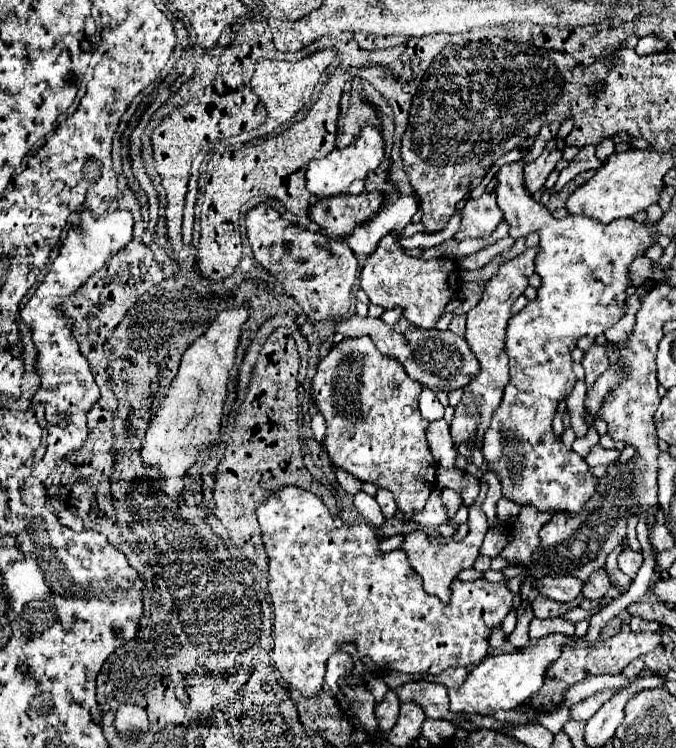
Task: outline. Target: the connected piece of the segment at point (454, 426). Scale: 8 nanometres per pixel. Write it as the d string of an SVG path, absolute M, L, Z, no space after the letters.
M539 246L535 248L527 248L525 252L521 252L519 256L503 262L497 270L497 274L485 284L485 292L481 302L471 308L467 312L467 334L465 340L469 344L469 348L473 350L473 354L479 360L479 374L463 388L463 398L461 402L455 406L455 416L451 420L451 436L453 436L453 444L455 450L459 450L459 446L467 446L467 444L475 444L477 448L481 448L483 442L483 434L489 428L491 416L497 410L497 406L501 404L503 398L503 388L509 382L509 368L507 368L507 354L503 352L503 338L505 338L505 328L507 328L507 320L511 318L511 306L513 302L525 292L525 288L529 286L529 276L535 272L535 260L539 254Z

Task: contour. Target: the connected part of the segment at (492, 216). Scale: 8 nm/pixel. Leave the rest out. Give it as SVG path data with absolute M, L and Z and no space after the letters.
M483 194L481 198L469 198L463 208L463 220L459 232L453 236L457 242L465 238L485 238L489 236L497 224L503 220L503 212L497 206L495 194Z

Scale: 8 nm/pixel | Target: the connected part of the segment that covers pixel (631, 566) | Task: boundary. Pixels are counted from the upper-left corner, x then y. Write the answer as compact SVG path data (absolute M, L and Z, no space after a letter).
M623 550L619 554L619 568L633 580L643 564L643 554L635 550Z

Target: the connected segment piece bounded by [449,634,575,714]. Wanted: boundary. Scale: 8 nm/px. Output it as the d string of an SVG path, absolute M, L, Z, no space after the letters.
M549 634L539 640L529 640L525 648L487 656L481 664L471 668L465 684L457 690L449 690L451 712L467 712L467 714L487 714L497 710L515 710L533 694L537 694L545 682L549 666L561 656L563 646L573 646L575 636L565 634Z

